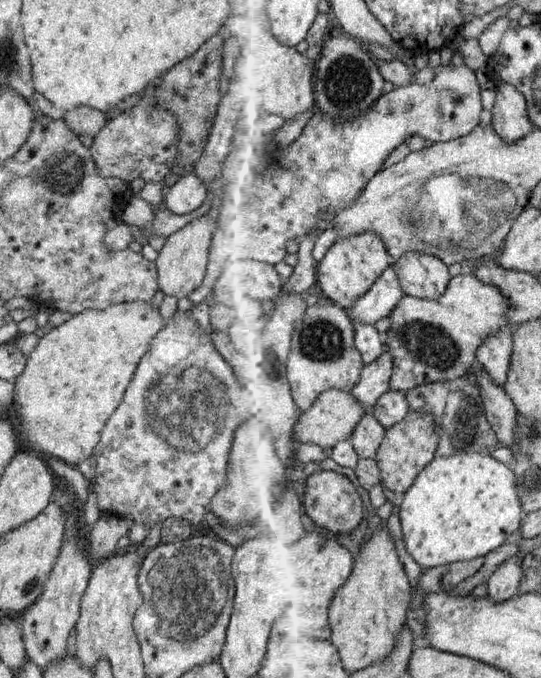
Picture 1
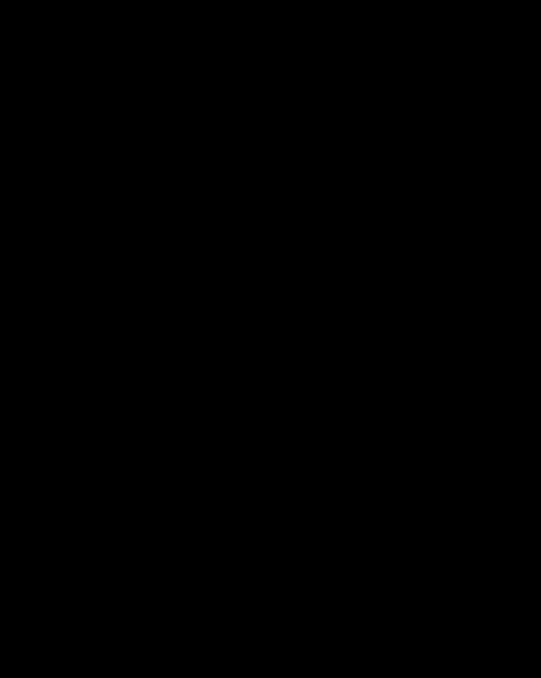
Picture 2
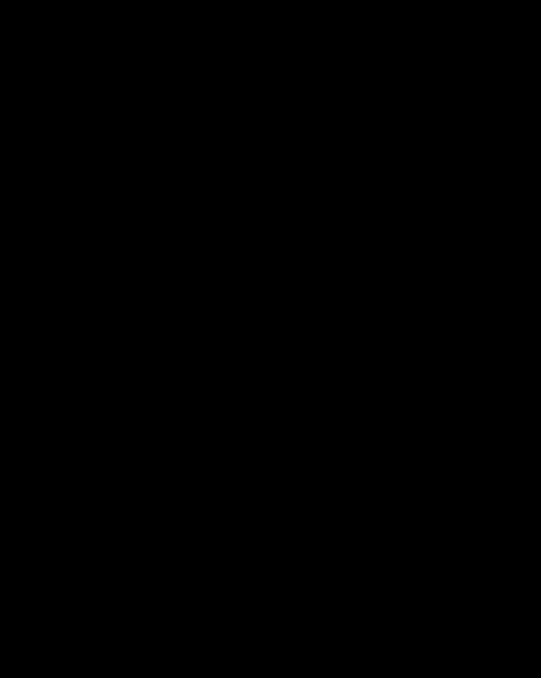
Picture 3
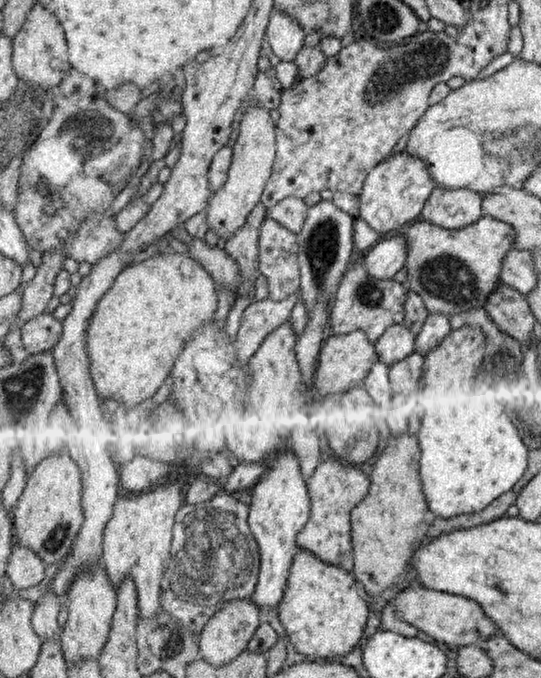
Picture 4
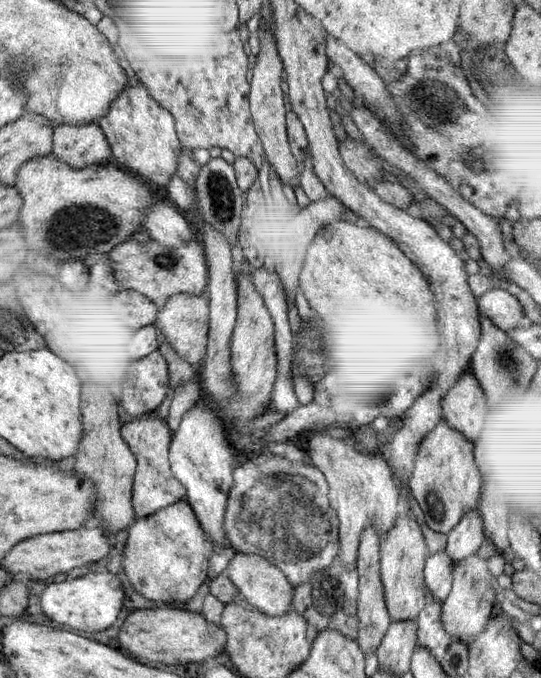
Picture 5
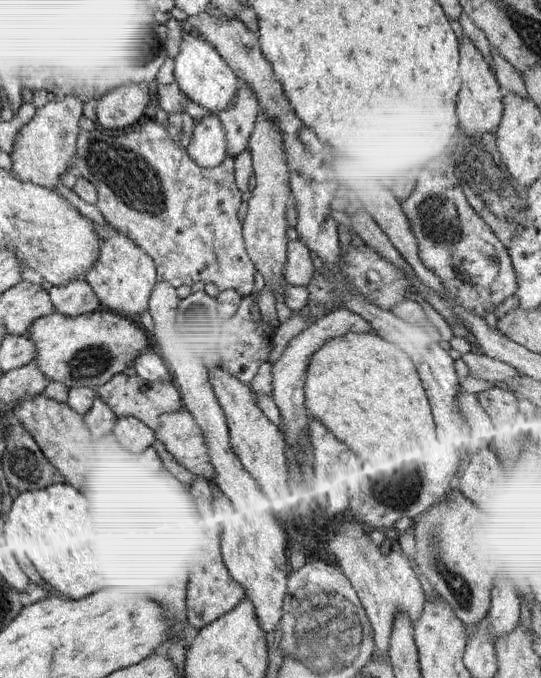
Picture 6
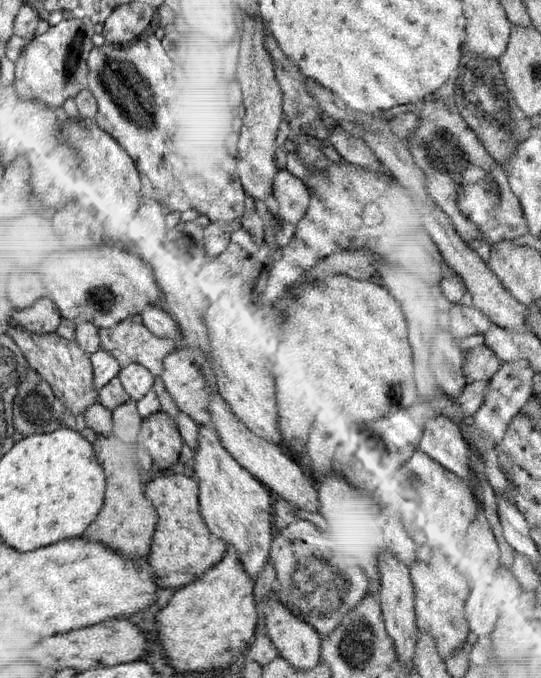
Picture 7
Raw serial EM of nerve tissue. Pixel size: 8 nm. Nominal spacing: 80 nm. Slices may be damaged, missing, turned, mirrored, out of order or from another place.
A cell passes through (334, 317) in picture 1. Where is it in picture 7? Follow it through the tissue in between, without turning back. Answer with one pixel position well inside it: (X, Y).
(130, 344)

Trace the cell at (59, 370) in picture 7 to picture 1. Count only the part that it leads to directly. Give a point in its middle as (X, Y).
(406, 447)

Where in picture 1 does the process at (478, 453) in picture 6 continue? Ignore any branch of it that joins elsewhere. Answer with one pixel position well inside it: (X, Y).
(25, 487)

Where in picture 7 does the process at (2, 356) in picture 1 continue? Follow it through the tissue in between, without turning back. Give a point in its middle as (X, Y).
(480, 364)

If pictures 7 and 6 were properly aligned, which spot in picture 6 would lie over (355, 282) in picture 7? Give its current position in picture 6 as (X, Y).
(360, 338)

